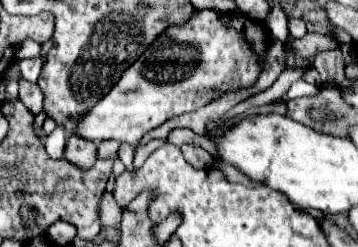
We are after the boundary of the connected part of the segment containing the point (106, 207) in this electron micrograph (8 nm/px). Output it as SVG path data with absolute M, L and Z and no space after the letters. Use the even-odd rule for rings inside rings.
M107 183L105 189L105 197L101 197L99 201L99 219L103 227L117 227L121 223L121 209L117 207L115 199L113 199L113 183Z

